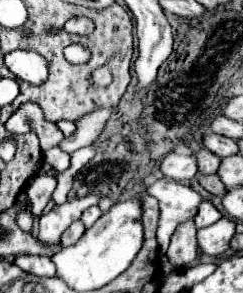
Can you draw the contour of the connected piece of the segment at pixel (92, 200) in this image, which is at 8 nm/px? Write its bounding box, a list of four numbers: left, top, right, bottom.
[37,195,99,245]

